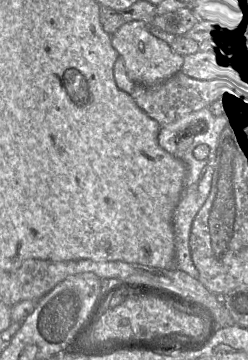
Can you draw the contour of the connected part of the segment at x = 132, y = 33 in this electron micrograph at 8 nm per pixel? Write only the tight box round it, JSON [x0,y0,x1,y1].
[111,21,184,86]

